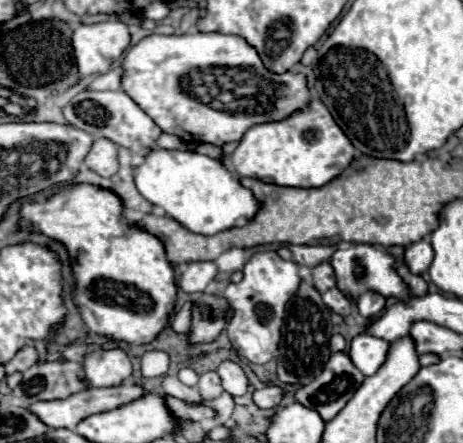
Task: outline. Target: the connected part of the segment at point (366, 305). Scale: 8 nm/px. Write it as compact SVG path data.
M367 291L367 293L361 293L359 301L357 301L357 309L363 317L371 317L371 315L377 315L381 309L385 307L385 297L375 293L375 291Z

